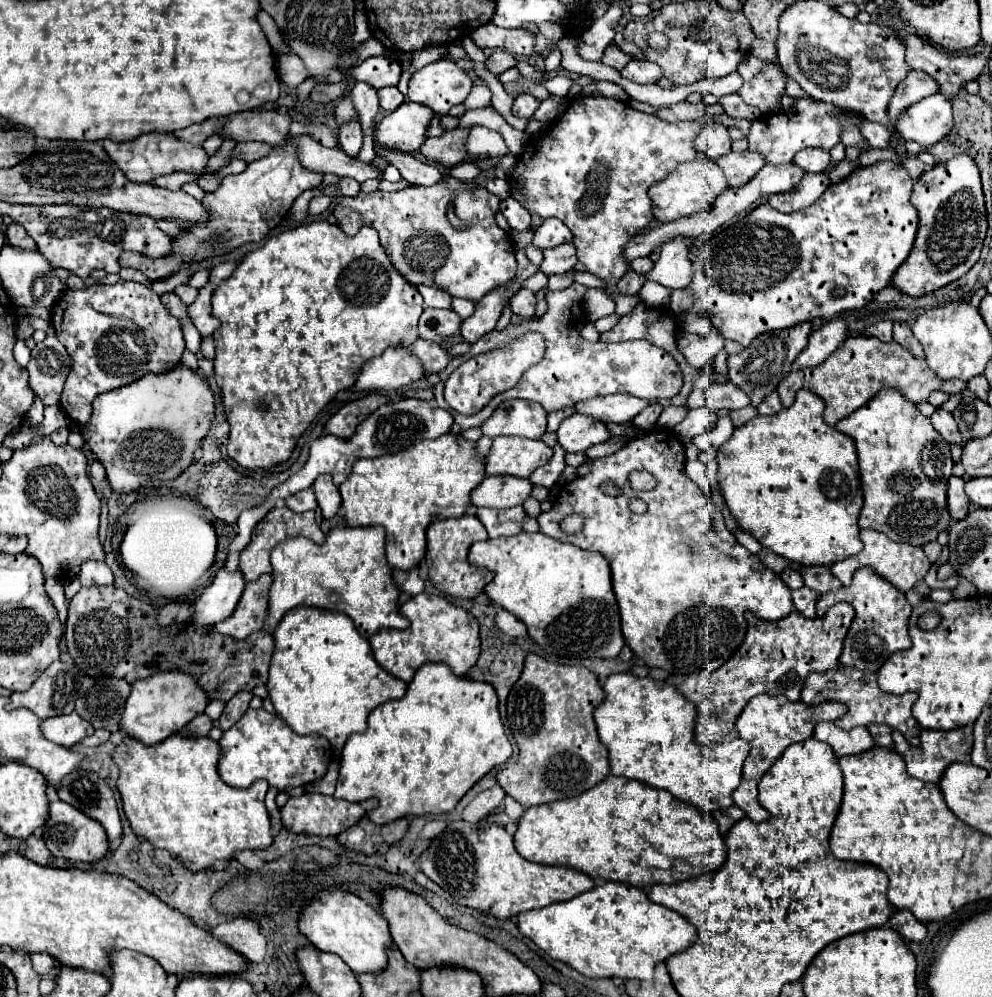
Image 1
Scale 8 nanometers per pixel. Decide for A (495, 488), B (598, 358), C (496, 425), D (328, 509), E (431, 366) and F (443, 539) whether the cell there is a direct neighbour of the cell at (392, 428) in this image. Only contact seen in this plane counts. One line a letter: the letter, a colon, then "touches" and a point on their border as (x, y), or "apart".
A: apart
B: touches (445, 409)
C: apart
D: touches (329, 475)
E: apart
F: apart

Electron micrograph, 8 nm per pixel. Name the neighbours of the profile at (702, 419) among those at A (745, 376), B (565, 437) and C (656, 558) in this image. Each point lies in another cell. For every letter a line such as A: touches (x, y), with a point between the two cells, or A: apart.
A: apart
B: apart
C: touches (677, 437)

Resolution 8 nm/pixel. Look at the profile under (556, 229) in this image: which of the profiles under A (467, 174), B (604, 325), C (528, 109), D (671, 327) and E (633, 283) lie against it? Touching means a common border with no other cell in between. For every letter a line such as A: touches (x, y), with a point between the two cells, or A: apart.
A: apart
B: apart
C: apart
D: apart
E: apart

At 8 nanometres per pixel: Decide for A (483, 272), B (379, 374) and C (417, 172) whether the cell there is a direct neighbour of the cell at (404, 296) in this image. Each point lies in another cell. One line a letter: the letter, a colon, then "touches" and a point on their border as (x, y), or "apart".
A: touches (381, 245)
B: touches (373, 358)
C: apart

